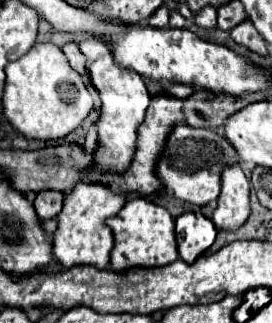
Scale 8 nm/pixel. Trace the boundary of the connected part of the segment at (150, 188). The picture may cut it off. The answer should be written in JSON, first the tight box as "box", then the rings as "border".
{"box":[100,94,184,196],"border":[[[160,94],[156,100],[152,100],[148,112],[146,112],[146,120],[144,124],[140,126],[138,130],[138,146],[136,146],[136,154],[134,154],[134,160],[130,164],[130,168],[126,170],[124,176],[112,176],[112,174],[106,174],[106,176],[100,176],[102,182],[110,184],[114,190],[124,190],[124,192],[138,192],[140,196],[150,196],[154,194],[158,188],[160,188],[160,182],[158,178],[154,176],[154,164],[156,164],[156,158],[164,146],[164,140],[168,136],[168,132],[172,130],[174,124],[180,124],[184,120],[182,112],[180,112],[180,100],[168,100],[164,94]]]}

